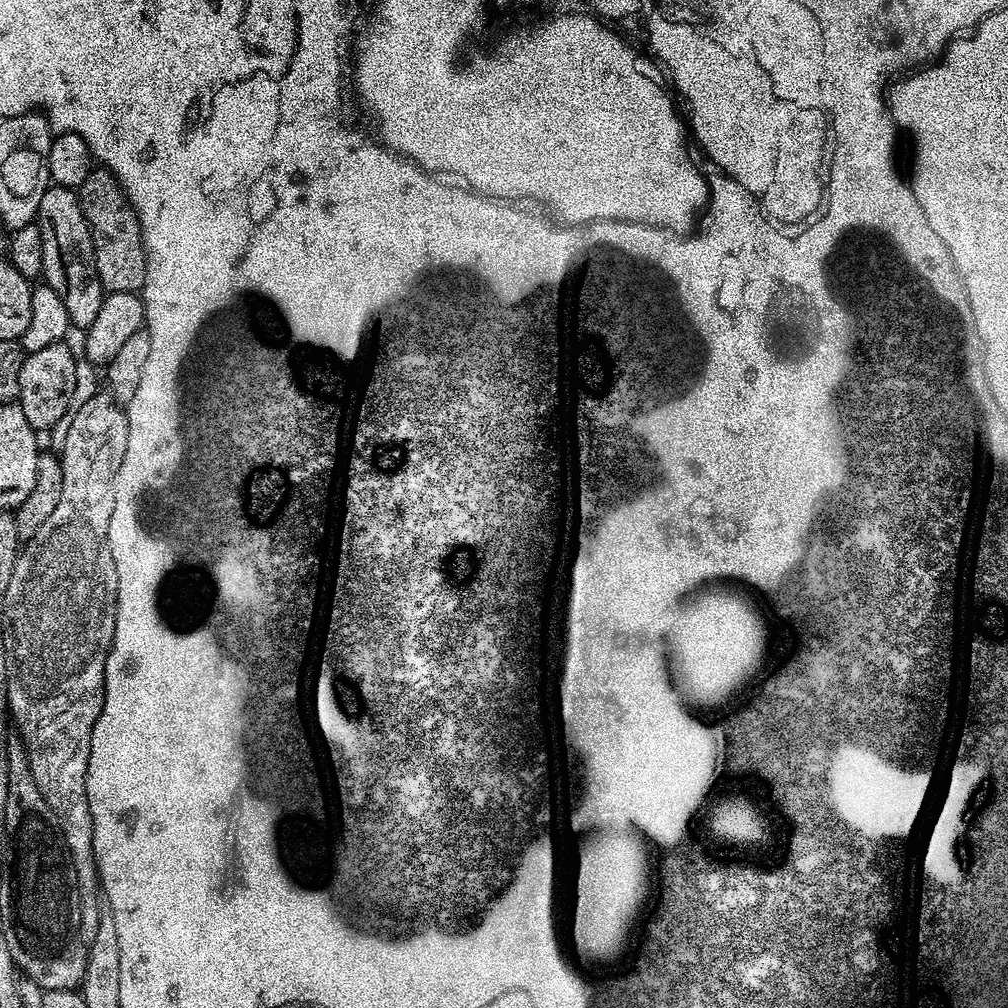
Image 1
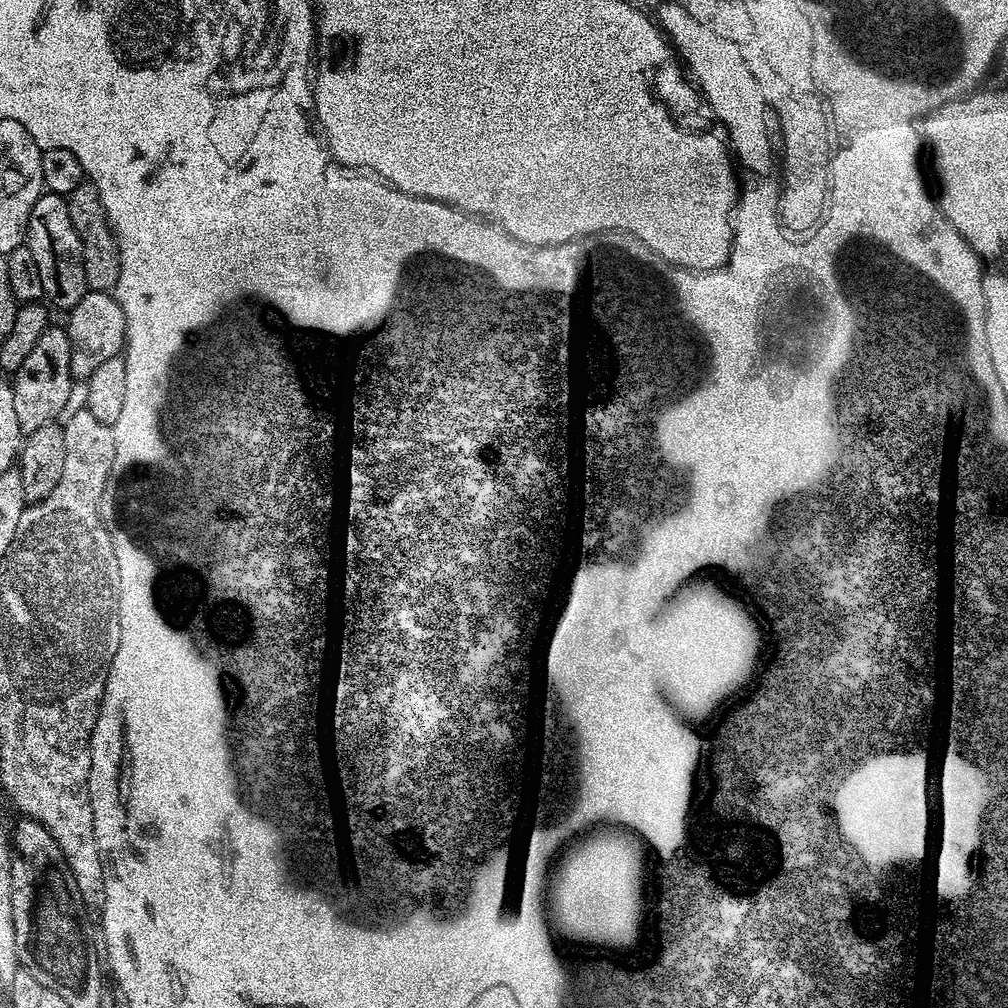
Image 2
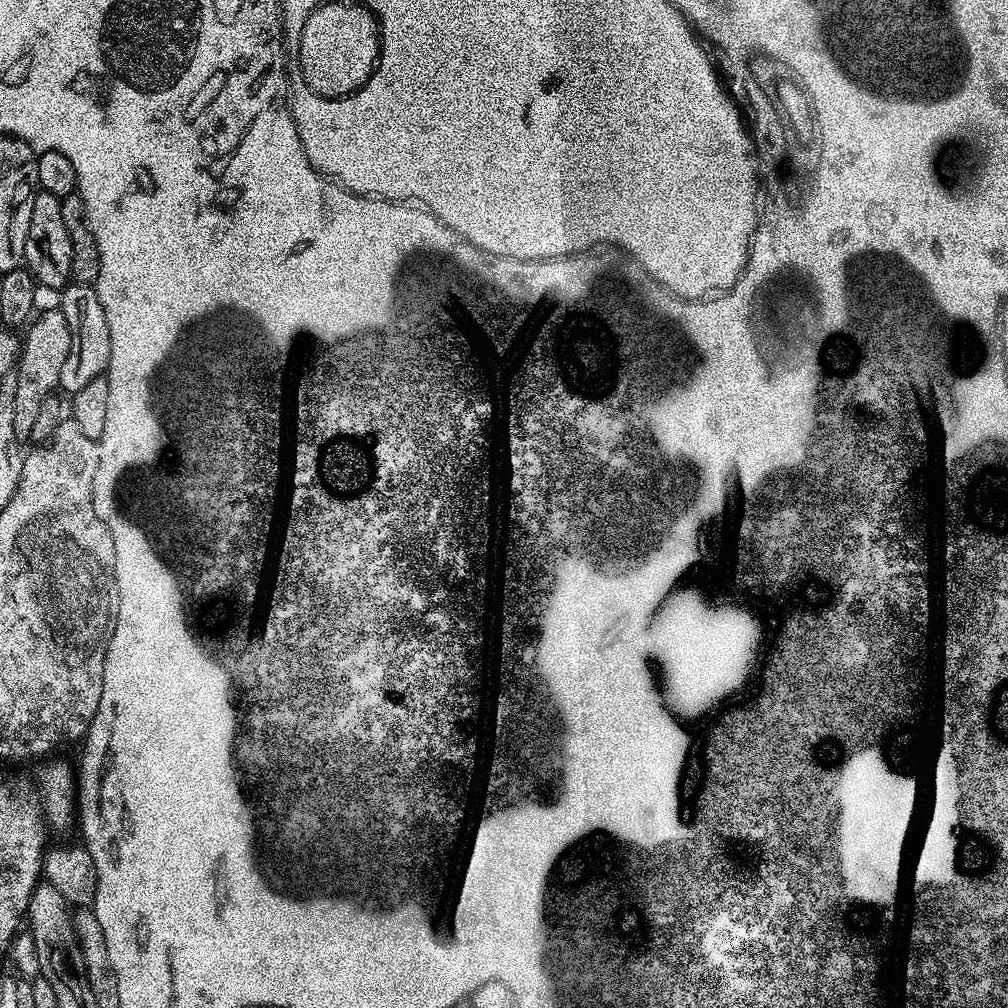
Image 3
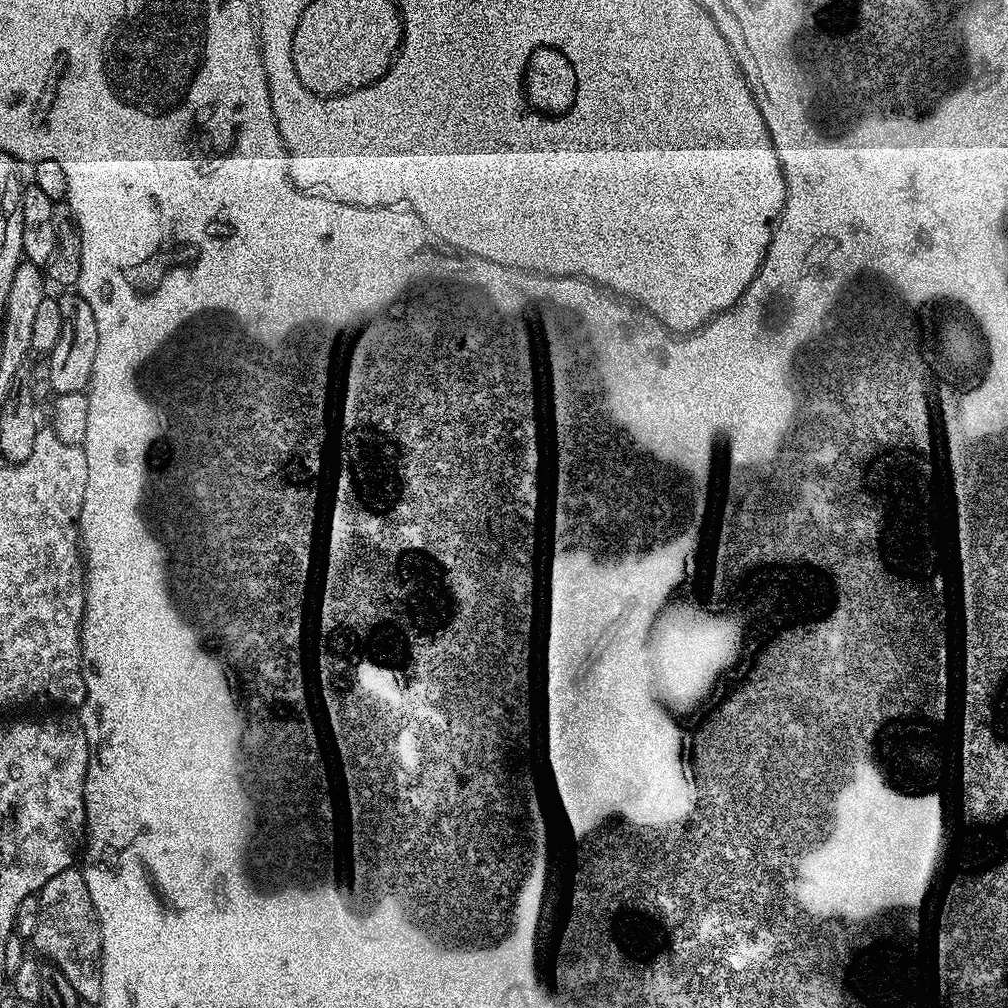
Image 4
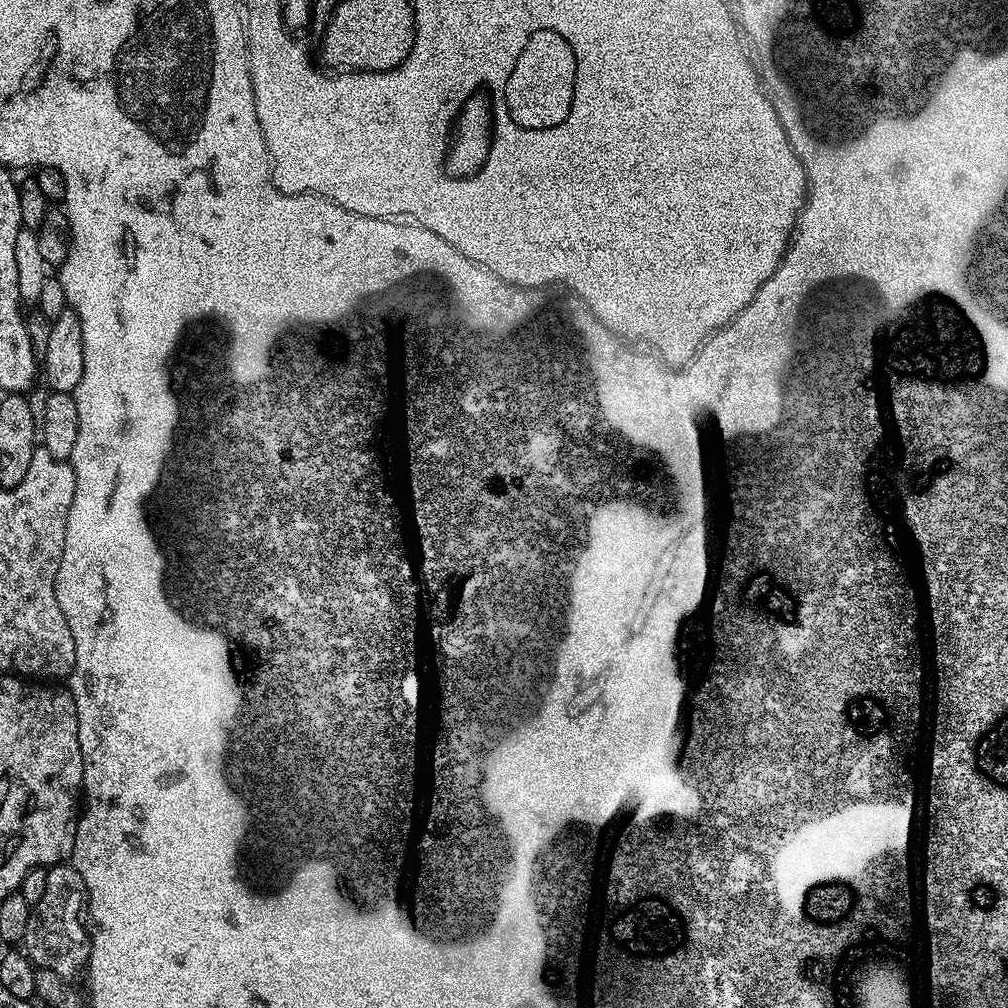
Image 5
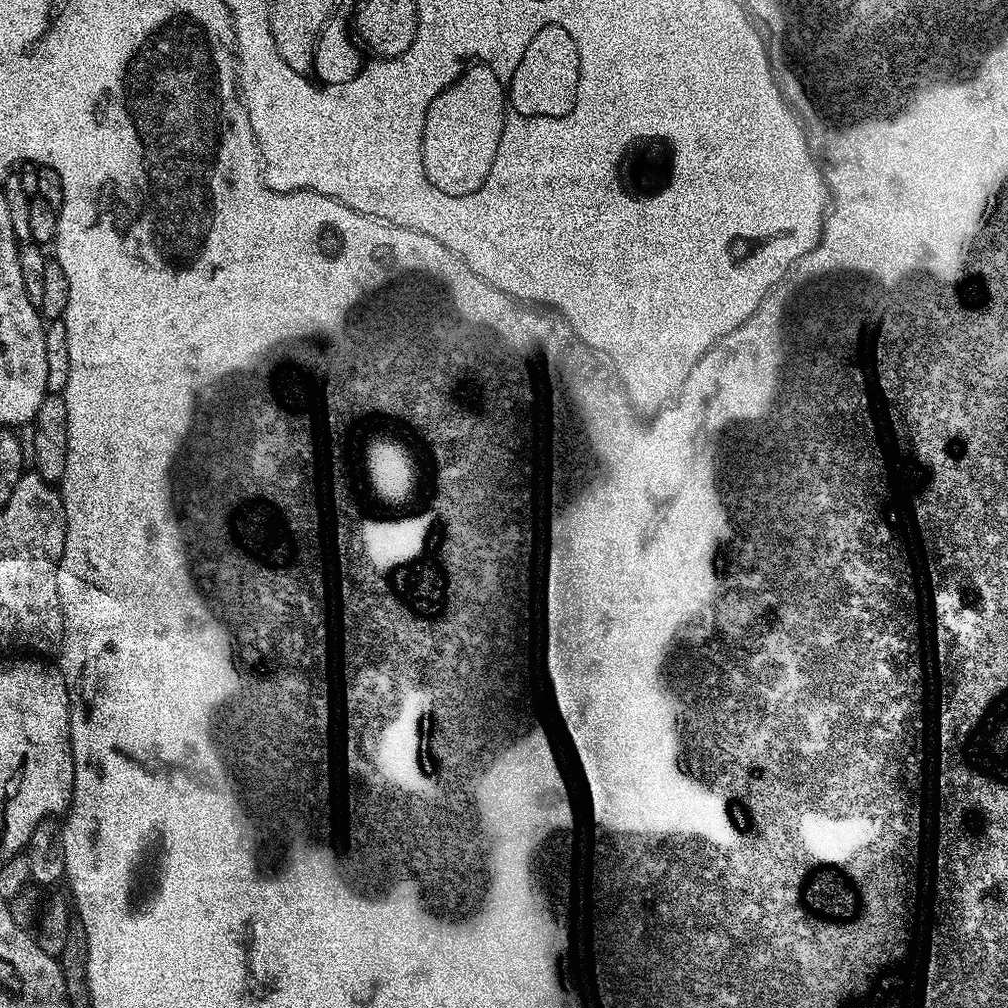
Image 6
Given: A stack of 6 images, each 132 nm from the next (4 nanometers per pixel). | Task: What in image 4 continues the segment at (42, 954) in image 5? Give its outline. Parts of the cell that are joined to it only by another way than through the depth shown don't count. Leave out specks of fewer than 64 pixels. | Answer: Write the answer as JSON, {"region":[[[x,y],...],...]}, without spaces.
{"region":[[[73,866],[54,874],[38,895],[38,924],[30,939],[31,947],[35,948],[33,951],[45,961],[55,964],[85,1005],[97,1005],[102,992],[101,928],[83,871]]]}

